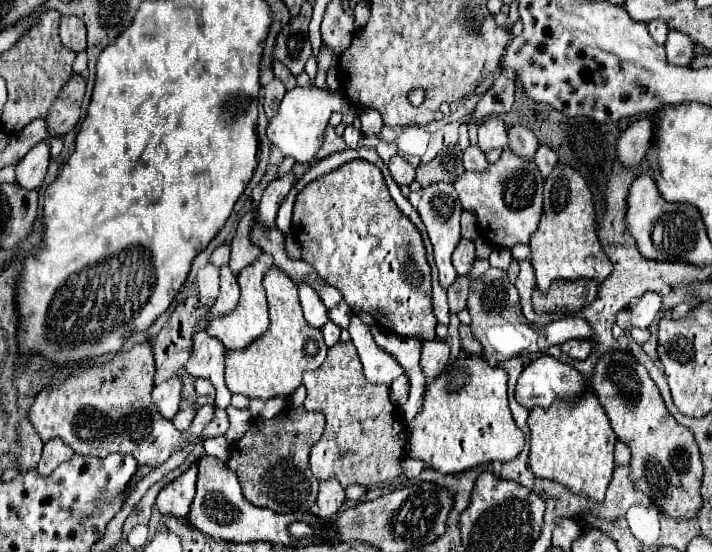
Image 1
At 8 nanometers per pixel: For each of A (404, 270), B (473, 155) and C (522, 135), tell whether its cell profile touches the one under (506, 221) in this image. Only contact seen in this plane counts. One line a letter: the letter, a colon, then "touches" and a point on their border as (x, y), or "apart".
A: apart
B: touches (477, 170)
C: touches (518, 153)

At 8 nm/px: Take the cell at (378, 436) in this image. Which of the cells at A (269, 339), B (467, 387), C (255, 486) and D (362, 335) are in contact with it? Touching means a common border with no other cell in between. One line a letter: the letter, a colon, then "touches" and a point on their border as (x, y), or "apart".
A: touches (315, 368)
B: touches (406, 439)
C: touches (316, 440)
D: touches (363, 369)

